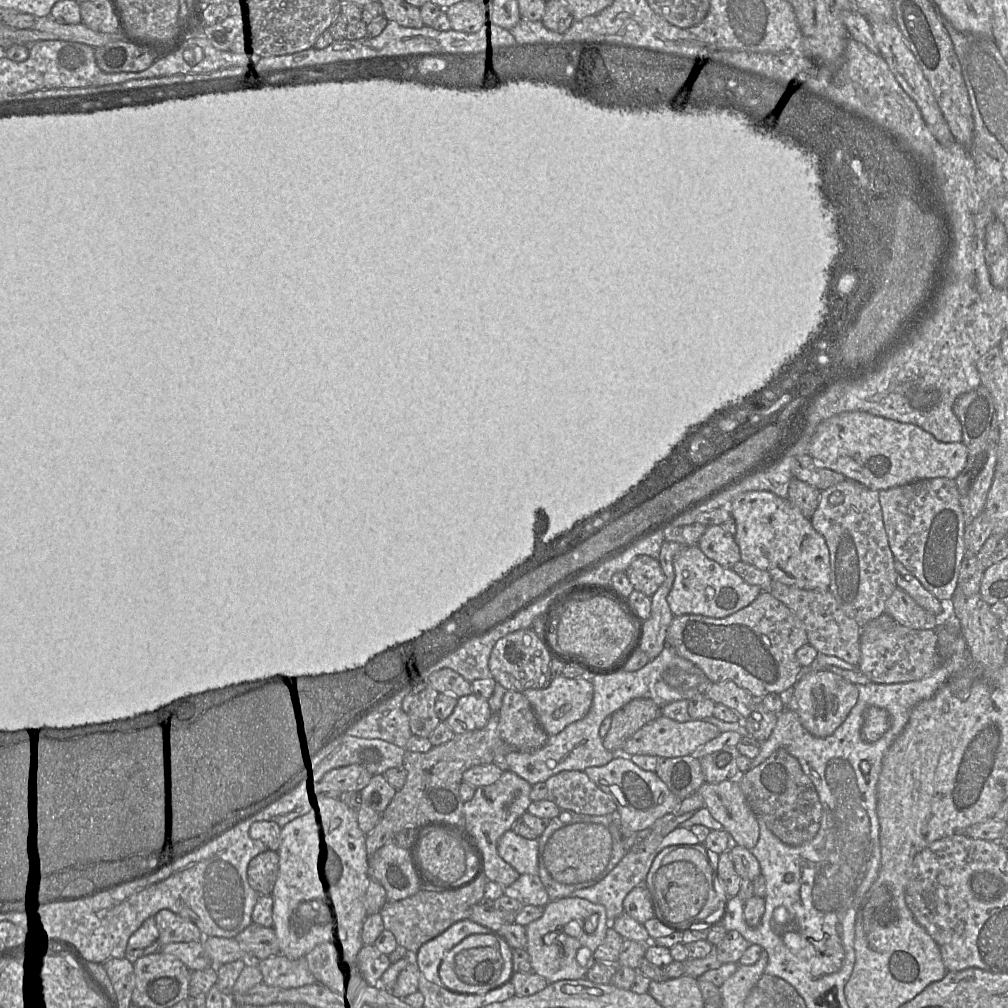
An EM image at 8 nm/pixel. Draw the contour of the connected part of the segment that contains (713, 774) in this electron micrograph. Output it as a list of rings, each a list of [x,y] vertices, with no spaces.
[[[724,747],[699,758],[705,781],[719,783],[735,780],[739,776],[738,758],[741,756],[737,747]]]

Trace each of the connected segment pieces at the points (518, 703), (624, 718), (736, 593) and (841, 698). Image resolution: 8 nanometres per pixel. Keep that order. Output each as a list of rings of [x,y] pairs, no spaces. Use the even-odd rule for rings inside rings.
[[[506,691],[503,696],[499,734],[510,749],[522,752],[536,752],[549,738],[525,694],[517,691]]]
[[[649,698],[633,699],[611,715],[611,727],[603,745],[614,753],[622,753],[625,742],[648,722],[661,715],[661,707]]]
[[[686,546],[679,551],[674,557],[673,567],[675,577],[667,602],[674,616],[697,614],[723,618],[749,605],[763,591],[759,586],[745,582],[733,569],[724,568],[716,561],[709,559],[698,546]]]
[[[803,668],[803,674],[789,693],[787,707],[792,707],[797,712],[801,724],[809,733],[819,738],[825,738],[833,734],[844,722],[849,712],[858,701],[858,696],[859,691],[857,686],[841,676],[829,670],[807,671]]]

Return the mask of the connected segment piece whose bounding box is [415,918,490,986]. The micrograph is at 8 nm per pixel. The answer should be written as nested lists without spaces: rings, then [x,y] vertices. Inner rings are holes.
[[[469,918],[454,923],[443,933],[424,943],[415,953],[420,972],[428,981],[443,986],[439,977],[439,966],[444,956],[466,937],[472,934],[489,934],[489,932],[489,928]]]

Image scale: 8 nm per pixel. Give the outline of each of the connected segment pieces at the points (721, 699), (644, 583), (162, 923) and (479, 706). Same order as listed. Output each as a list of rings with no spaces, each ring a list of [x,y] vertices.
[[[733,682],[711,683],[705,695],[715,703],[733,709],[740,718],[748,717],[757,701],[748,690]]]
[[[648,555],[633,559],[625,571],[634,590],[651,597],[665,580],[665,575],[658,561]]]
[[[169,909],[157,912],[155,918],[161,946],[173,942],[201,941],[204,938],[199,928],[192,921]]]
[[[472,693],[458,697],[455,709],[445,722],[455,734],[460,734],[482,729],[491,716],[488,699]]]

